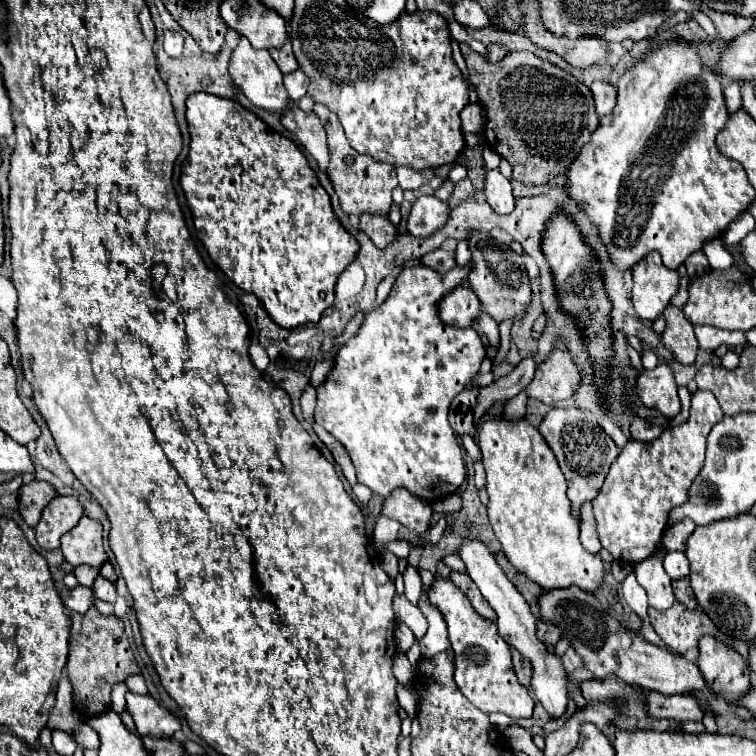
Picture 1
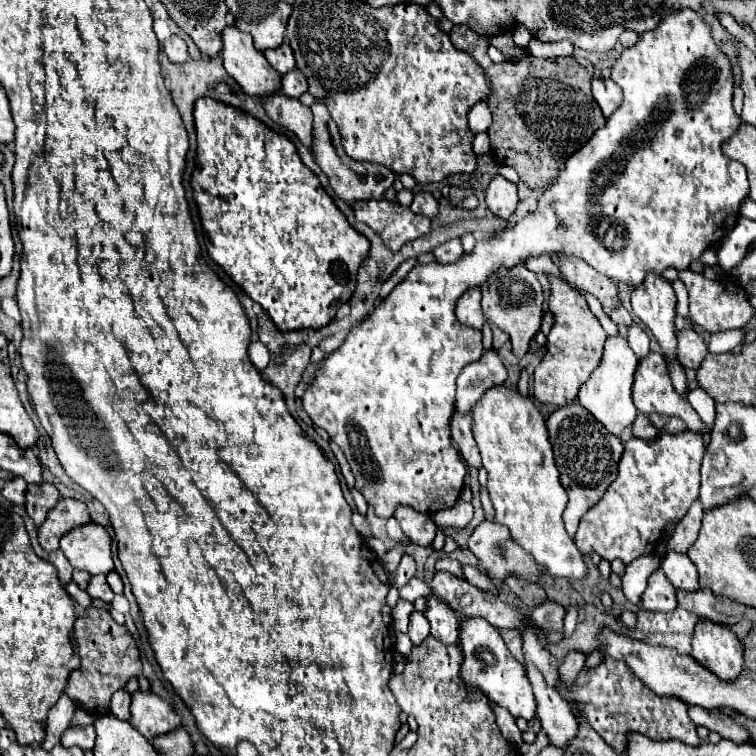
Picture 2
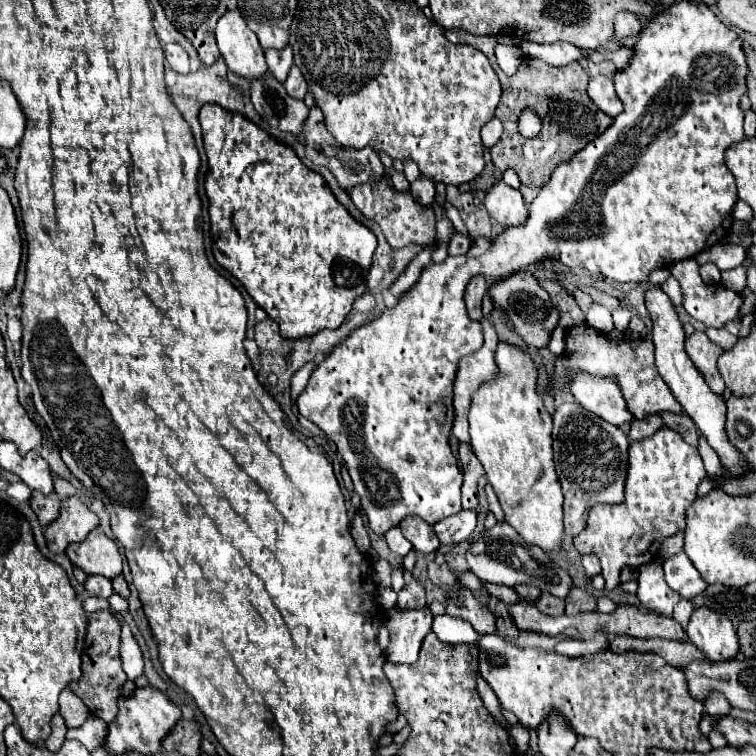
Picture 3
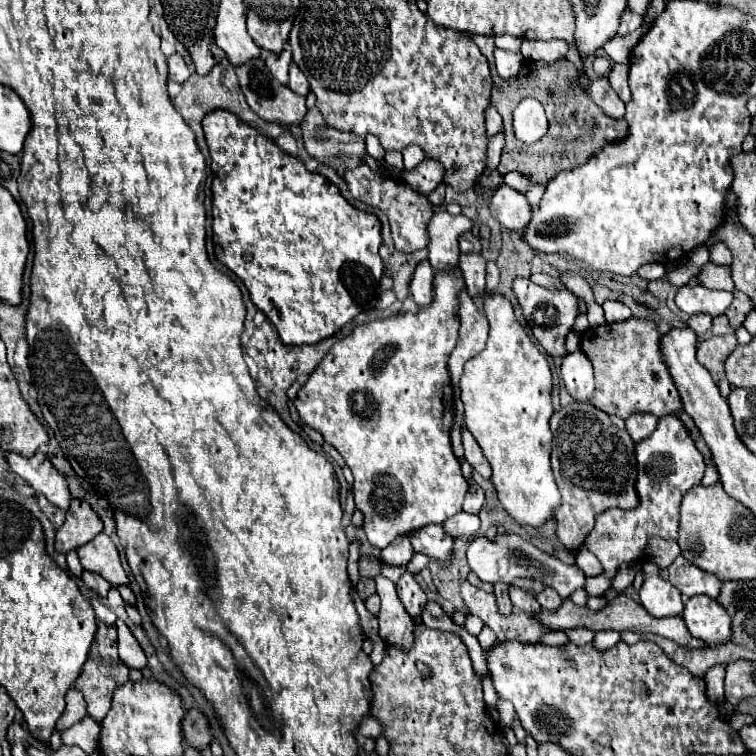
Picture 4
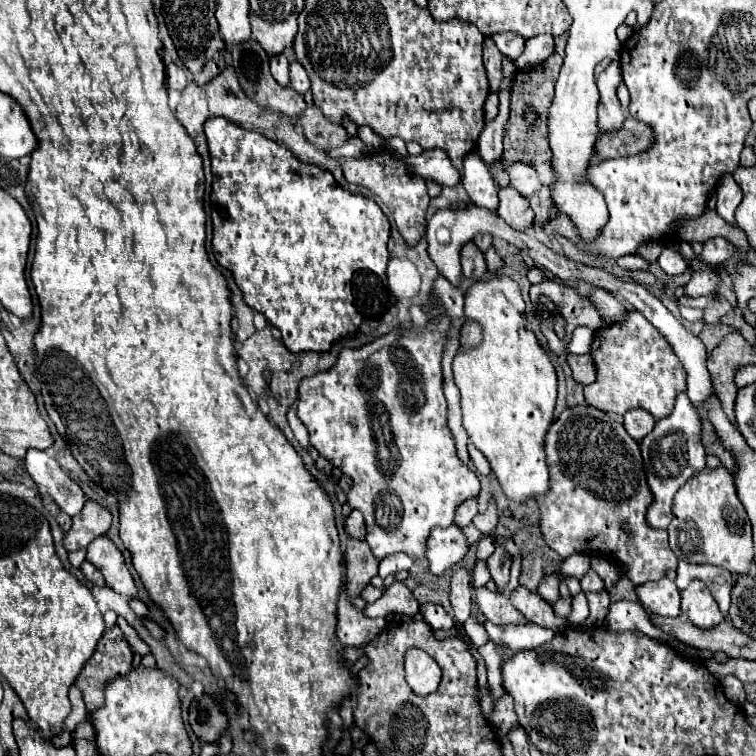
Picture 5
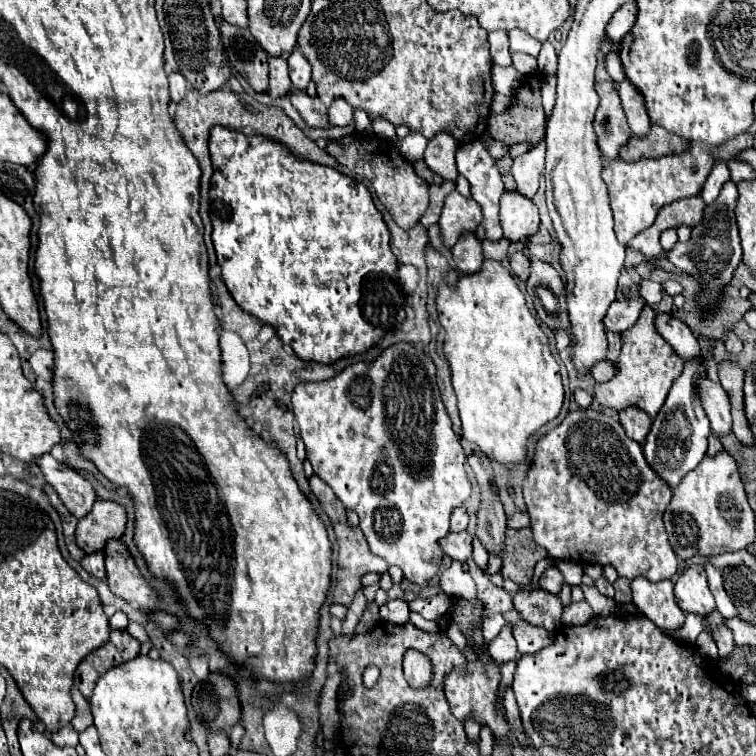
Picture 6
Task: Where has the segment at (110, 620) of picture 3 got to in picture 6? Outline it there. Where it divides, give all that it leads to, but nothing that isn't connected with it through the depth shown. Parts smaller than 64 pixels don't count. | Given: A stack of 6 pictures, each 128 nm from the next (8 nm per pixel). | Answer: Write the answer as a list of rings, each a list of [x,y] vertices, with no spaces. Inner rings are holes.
[[[112,630],[108,642],[80,662],[74,674],[76,688],[82,692],[84,698],[90,698],[96,680],[104,672],[108,672],[108,668],[114,668],[116,664],[124,664],[136,658],[138,652],[140,652],[138,640],[134,640],[126,630]]]

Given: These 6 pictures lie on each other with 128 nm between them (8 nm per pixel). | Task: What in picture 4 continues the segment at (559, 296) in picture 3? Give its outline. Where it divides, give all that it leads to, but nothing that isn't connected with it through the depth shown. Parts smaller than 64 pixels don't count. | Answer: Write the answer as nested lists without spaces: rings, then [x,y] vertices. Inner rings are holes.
[[[532,274],[530,280],[542,288],[548,288],[548,290],[568,290],[560,278],[554,278],[548,274]],[[578,298],[578,316],[576,316],[576,322],[572,326],[572,332],[584,332],[588,328],[588,320],[586,320],[586,304],[584,300]]]

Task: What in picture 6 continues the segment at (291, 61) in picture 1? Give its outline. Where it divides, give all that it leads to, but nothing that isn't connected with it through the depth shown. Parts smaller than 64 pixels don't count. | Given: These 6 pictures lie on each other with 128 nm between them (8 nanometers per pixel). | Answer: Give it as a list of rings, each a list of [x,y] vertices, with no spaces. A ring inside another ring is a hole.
[[[270,58],[270,88],[268,94],[272,98],[284,98],[288,90],[292,88],[290,78],[288,78],[288,64],[284,58]]]

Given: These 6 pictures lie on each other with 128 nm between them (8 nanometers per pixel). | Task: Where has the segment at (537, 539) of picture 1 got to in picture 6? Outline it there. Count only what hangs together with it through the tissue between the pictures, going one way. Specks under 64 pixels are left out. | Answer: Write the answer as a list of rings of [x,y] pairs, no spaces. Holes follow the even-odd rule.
[[[484,260],[480,272],[464,276],[458,286],[438,286],[438,312],[446,330],[444,352],[452,370],[452,386],[458,396],[464,438],[480,446],[480,450],[504,468],[514,468],[526,462],[530,436],[548,420],[554,420],[562,408],[564,388],[558,364],[548,348],[548,338],[530,314],[524,294],[518,290],[512,274],[498,262]]]

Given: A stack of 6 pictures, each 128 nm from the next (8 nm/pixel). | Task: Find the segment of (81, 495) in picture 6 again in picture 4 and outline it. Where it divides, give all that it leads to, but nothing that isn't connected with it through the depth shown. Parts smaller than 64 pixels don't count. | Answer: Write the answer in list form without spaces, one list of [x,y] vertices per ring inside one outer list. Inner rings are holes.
[[[6,452],[6,462],[36,490],[36,494],[44,494],[54,506],[60,506],[64,510],[68,508],[72,496],[68,492],[66,480],[42,452],[36,452],[32,458],[24,458],[16,452]]]

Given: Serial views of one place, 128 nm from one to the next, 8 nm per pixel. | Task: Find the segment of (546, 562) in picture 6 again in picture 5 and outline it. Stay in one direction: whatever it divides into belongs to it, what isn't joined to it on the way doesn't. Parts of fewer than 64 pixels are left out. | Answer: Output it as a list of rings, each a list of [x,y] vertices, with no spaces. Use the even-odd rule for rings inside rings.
[[[576,553],[564,559],[560,566],[559,574],[574,576],[581,579],[583,575],[590,569],[590,556],[586,554]]]

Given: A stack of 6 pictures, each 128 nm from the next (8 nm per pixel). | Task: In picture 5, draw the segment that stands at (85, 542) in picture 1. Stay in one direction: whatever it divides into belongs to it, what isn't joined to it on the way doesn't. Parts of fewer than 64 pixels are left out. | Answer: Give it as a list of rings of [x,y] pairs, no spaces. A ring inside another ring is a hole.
[[[108,536],[96,538],[86,548],[86,562],[94,564],[102,572],[106,584],[114,592],[124,594],[124,596],[136,594],[136,586],[134,586],[128,566],[124,564],[124,556]]]

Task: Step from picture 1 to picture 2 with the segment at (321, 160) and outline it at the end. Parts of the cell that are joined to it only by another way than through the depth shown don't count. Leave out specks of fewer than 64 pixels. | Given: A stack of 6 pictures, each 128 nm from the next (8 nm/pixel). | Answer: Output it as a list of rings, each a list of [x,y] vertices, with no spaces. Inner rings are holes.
[[[276,92],[264,98],[264,110],[272,122],[294,132],[306,148],[312,148],[312,112],[298,98]]]

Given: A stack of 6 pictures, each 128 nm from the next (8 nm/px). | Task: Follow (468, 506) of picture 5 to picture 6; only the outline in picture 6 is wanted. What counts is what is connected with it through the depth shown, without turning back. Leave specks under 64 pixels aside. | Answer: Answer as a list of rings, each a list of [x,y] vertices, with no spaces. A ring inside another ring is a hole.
[[[460,506],[460,508],[456,508],[454,512],[452,512],[452,520],[450,520],[450,532],[460,532],[460,530],[466,530],[466,526],[468,526],[468,510],[464,508],[464,506]]]

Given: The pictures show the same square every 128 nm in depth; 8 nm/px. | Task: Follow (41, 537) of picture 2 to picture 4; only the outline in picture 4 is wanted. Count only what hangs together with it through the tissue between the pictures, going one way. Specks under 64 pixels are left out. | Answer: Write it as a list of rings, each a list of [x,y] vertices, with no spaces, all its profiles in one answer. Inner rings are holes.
[[[72,498],[70,508],[66,512],[66,520],[56,530],[54,548],[58,552],[66,554],[66,552],[76,550],[78,546],[86,544],[88,540],[92,540],[100,532],[102,532],[102,520],[90,508],[90,504],[86,500]]]

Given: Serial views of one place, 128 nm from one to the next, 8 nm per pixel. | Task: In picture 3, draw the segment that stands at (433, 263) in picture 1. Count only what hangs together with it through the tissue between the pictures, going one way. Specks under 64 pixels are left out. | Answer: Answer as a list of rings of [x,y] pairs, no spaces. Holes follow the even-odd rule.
[[[454,234],[450,238],[450,244],[448,244],[448,256],[460,256],[460,254],[466,254],[468,248],[470,248],[470,238],[464,236],[464,234]]]

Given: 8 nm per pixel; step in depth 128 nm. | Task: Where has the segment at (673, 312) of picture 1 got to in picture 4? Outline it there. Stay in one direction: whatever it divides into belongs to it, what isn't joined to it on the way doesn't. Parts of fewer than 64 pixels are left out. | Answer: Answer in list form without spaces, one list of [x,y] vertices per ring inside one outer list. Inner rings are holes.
[[[730,334],[730,336],[702,340],[698,342],[698,348],[696,348],[696,359],[710,372],[710,376],[714,378],[724,398],[730,394],[730,384],[726,380],[724,364],[728,354],[736,348],[736,344],[738,344],[736,336]]]

